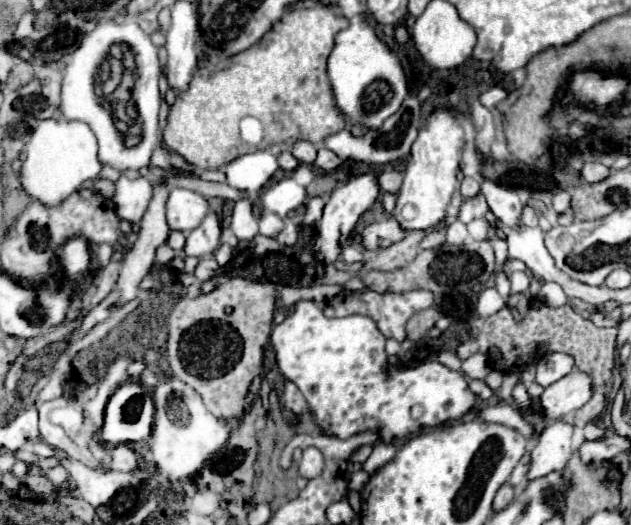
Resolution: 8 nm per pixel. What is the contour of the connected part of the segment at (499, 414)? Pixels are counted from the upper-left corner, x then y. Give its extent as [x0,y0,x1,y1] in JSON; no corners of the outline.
[478,404,536,440]

